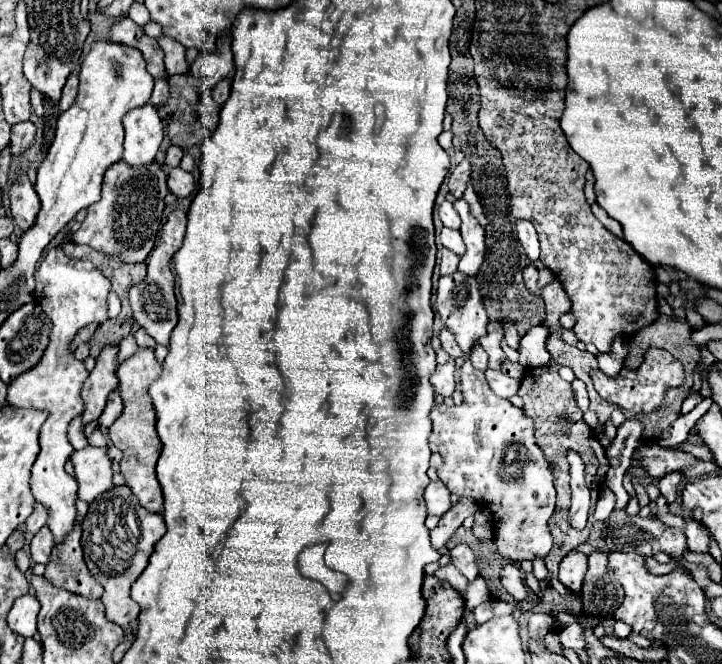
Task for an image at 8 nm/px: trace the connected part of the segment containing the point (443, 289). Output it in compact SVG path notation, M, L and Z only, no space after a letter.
M462 272L442 276L440 282L438 282L438 288L436 288L436 306L438 306L438 312L442 316L442 322L456 336L456 342L462 348L462 352L470 352L472 344L486 334L488 314L486 314L486 310L482 306L482 296L480 296L476 278L466 276Z

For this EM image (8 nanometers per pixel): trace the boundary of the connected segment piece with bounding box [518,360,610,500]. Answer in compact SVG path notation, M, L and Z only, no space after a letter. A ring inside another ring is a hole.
M550 360L544 366L528 368L526 376L528 376L528 380L522 382L518 394L524 400L524 414L534 420L534 432L536 432L538 446L542 448L542 452L546 456L566 456L568 450L578 452L586 464L586 482L596 500L598 486L606 478L610 464L608 464L608 458L602 452L604 448L596 440L594 432L584 424L582 410L576 406L570 384L562 382L562 378L558 376L558 364L554 360Z

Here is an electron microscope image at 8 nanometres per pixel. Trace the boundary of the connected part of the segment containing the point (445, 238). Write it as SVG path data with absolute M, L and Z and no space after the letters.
M442 228L442 232L440 232L440 242L442 242L448 250L452 250L454 254L458 254L458 256L464 256L464 254L466 254L466 244L464 244L464 240L462 240L462 236L460 236L458 230Z

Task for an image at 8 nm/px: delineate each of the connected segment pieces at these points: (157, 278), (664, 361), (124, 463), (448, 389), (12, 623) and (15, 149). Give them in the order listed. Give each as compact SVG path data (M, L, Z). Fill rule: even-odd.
M174 210L168 216L166 224L162 226L158 244L154 246L154 250L148 256L148 262L146 262L148 274L146 274L146 278L130 288L130 306L132 306L132 312L134 312L134 320L142 328L146 328L146 332L162 346L168 346L170 334L172 334L174 326L178 324L176 296L174 296L174 276L170 272L170 260L178 252L178 248L182 244L182 238L184 238L184 232L186 232L186 212Z
M650 348L638 370L626 370L624 368L622 374L618 374L616 378L610 378L602 372L592 372L590 378L594 382L596 392L606 402L614 402L624 412L638 416L638 414L650 414L650 412L658 410L658 406L662 404L664 392L672 386L678 386L680 380L684 380L684 370L682 370L682 364L670 352L660 350L660 348Z
M138 348L128 360L124 360L118 366L118 380L120 380L120 394L124 402L122 416L114 420L114 424L108 428L108 436L116 448L122 450L122 460L120 460L120 472L126 478L126 484L132 488L140 504L150 510L150 512L164 512L164 500L162 500L162 490L160 482L156 478L156 462L162 450L162 442L156 432L156 410L152 406L152 400L148 396L148 386L158 374L162 372L162 366L158 364L154 356L154 348Z
M450 360L450 362L446 362L444 366L436 366L436 372L434 372L434 376L430 378L432 382L432 386L434 386L434 392L436 394L442 394L444 398L450 398L452 394L454 394L454 386L456 386L456 382L454 382L454 360Z
M26 594L26 596L20 596L12 610L8 612L8 626L24 636L24 638L32 638L36 634L36 616L38 616L38 610L40 610L40 602L36 600L36 596L32 594Z
M28 120L28 122L18 122L12 126L12 138L10 138L10 148L12 154L18 156L22 154L28 146L32 146L34 142L34 134L36 134L36 126Z

